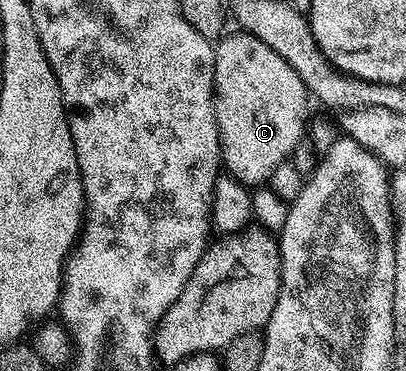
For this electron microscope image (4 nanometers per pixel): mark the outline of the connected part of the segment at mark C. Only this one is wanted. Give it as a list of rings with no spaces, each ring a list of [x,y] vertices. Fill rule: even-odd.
[[[245,31],[237,32],[238,33],[232,34],[231,37],[229,37],[229,35],[223,36],[221,40],[214,45],[214,114],[216,115],[216,123],[218,124],[218,144],[222,146],[220,159],[224,164],[225,170],[231,176],[234,176],[237,181],[241,181],[243,185],[254,187],[259,183],[269,182],[266,180],[268,180],[285,161],[287,164],[287,162],[291,160],[296,143],[300,143],[300,139],[307,132],[308,116],[306,117],[306,99],[308,100],[308,92],[296,71],[294,71],[280,55],[276,55],[276,51],[272,51],[272,47],[268,47],[268,43],[256,39],[252,34]]]

